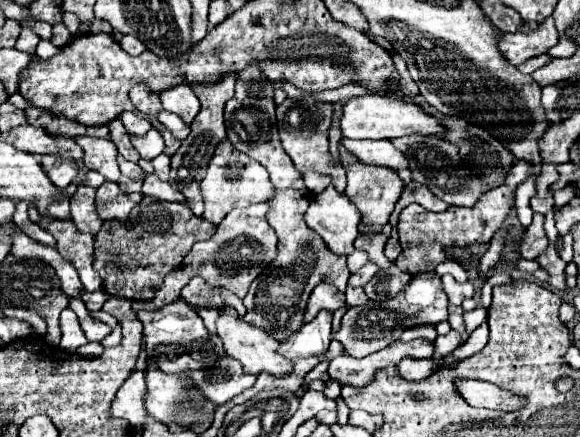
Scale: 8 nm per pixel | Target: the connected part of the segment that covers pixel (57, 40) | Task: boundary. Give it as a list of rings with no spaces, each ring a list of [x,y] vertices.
[[[59,22],[59,24],[55,24],[53,26],[53,38],[51,38],[51,42],[55,44],[55,46],[65,46],[65,42],[71,42],[73,40],[73,36],[69,34],[69,30]]]

